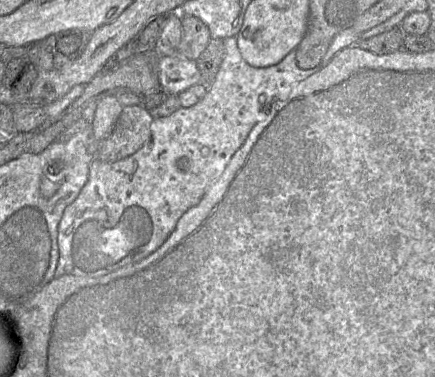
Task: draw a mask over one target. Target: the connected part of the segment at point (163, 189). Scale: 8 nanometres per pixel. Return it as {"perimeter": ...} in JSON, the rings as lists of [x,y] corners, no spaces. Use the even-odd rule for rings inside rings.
{"perimeter":[[[352,27],[342,30],[331,41],[329,48],[322,58],[321,62],[314,68],[310,69],[301,69],[297,66],[296,48],[290,51],[279,63],[275,65],[262,68],[252,67],[243,59],[237,45],[236,37],[225,38],[223,40],[225,47],[223,61],[220,65],[215,79],[208,86],[208,90],[201,101],[189,108],[181,107],[169,116],[154,118],[150,127],[150,140],[147,141],[137,152],[135,152],[131,156],[115,162],[104,162],[95,157],[94,160],[91,162],[86,184],[81,189],[75,201],[65,208],[58,226],[59,260],[55,272],[55,277],[60,277],[65,274],[89,277],[104,276],[131,263],[137,263],[155,252],[172,234],[181,216],[187,210],[196,206],[203,198],[209,186],[221,176],[234,153],[243,145],[251,129],[259,121],[259,116],[267,115],[283,101],[287,100],[289,98],[291,89],[296,84],[314,74],[318,70],[322,69],[339,51],[356,44],[359,41],[359,37],[360,33]]]}

